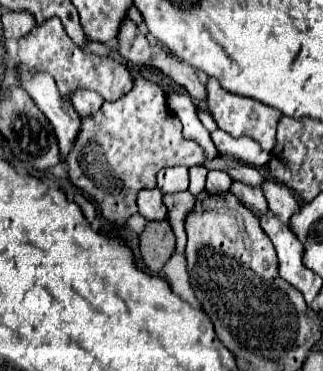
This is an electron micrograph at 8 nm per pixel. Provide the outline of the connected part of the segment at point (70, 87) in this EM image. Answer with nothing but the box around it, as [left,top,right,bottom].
[18,17,134,101]

